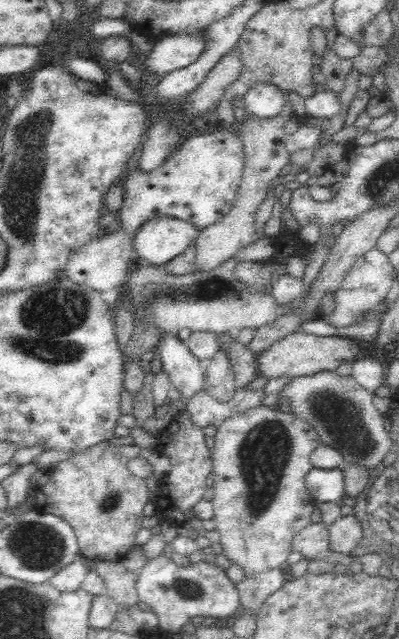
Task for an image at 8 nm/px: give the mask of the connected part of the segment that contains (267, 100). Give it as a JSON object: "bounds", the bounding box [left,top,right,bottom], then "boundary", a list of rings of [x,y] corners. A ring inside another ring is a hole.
{"bounds":[245,81,287,118],"boundary":[[[261,81],[245,93],[247,112],[258,118],[276,117],[287,103],[286,95],[270,81]]]}

